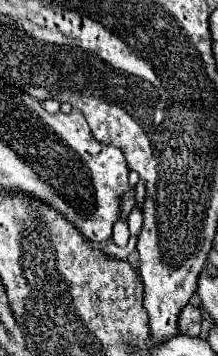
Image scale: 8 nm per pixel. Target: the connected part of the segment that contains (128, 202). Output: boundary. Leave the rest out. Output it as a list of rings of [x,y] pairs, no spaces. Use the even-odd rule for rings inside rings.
[[[128,190],[122,196],[122,214],[120,214],[120,220],[126,220],[132,210],[134,210],[134,190]]]

